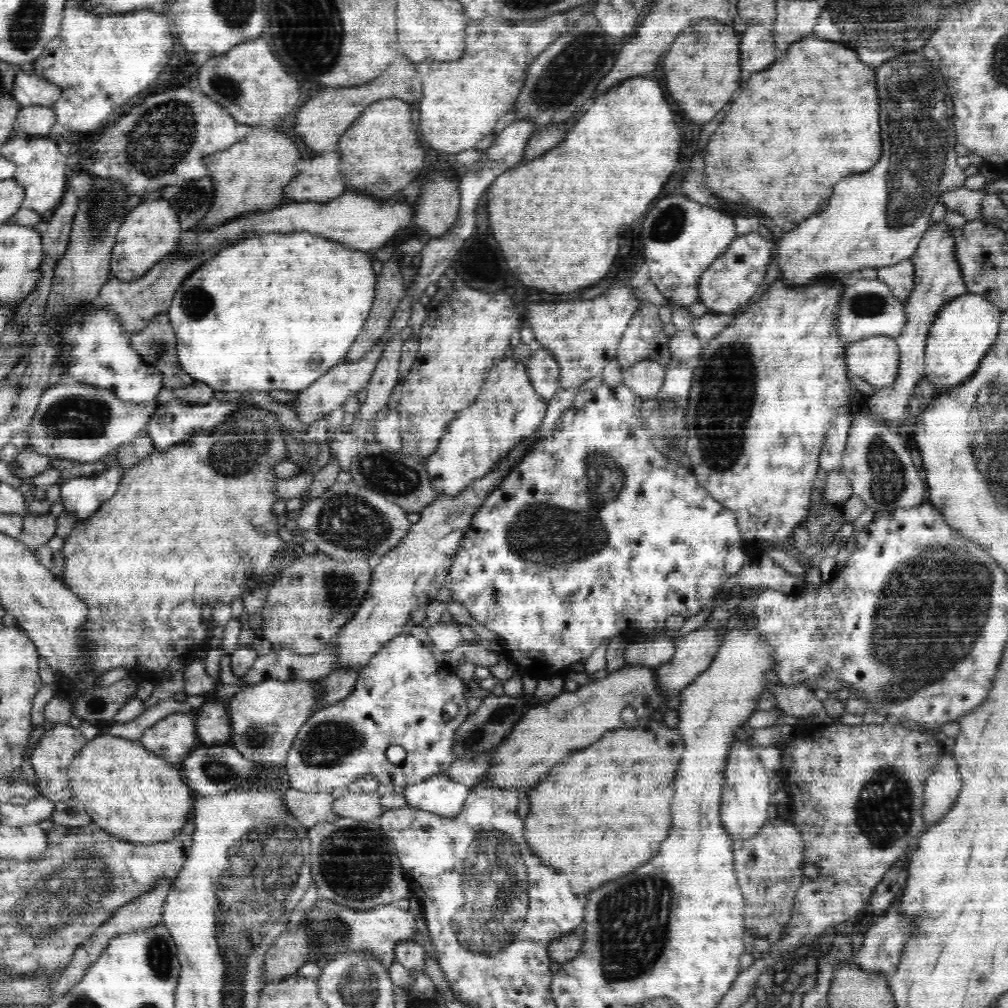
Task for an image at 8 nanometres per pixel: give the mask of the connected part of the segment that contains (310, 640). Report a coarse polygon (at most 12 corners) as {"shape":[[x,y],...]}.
{"shape":[[296,556],[260,613],[274,649],[314,654],[366,600],[360,558]]}

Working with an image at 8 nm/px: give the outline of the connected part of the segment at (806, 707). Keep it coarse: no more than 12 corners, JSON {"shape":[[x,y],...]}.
{"shape":[[772,683],[782,716],[812,717],[823,701],[804,684],[786,688]]}

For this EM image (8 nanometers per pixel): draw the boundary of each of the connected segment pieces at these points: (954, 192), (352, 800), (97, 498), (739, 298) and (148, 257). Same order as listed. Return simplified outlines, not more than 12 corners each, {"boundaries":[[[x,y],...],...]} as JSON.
{"boundaries":[[[950,188],[940,196],[947,209],[979,220],[988,190]],[[352,793],[335,799],[340,818],[372,821],[384,814],[381,797]],[[119,466],[59,484],[64,511],[88,520],[116,494]],[[758,232],[738,235],[700,279],[708,313],[752,304],[772,261]],[[166,200],[127,213],[111,255],[122,282],[143,278],[182,234]]]}

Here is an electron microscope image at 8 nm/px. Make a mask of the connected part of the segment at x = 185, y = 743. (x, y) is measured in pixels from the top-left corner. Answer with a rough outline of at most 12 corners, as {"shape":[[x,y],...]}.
{"shape":[[195,712],[157,720],[140,741],[179,768],[198,743]]}

